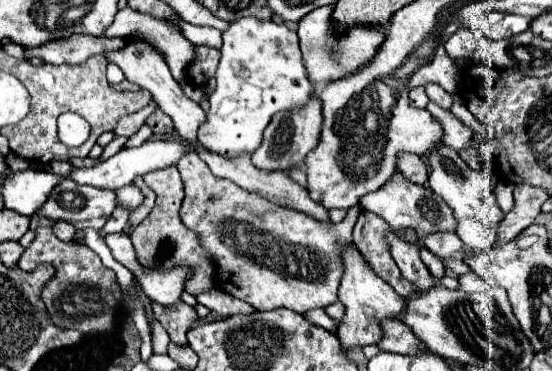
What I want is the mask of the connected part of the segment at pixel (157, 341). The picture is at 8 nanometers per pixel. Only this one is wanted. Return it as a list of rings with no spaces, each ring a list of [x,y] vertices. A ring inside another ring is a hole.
[[[152,322],[152,350],[156,354],[166,354],[166,346],[168,346],[170,338],[166,334],[164,328],[160,328],[158,322]]]

